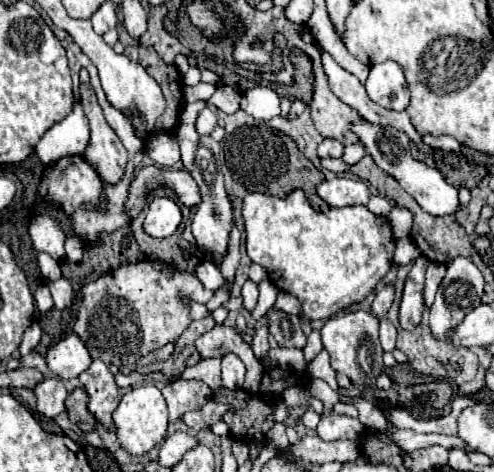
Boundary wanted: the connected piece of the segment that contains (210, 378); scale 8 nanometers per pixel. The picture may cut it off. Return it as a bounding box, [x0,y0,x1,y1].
[184,358,220,390]

